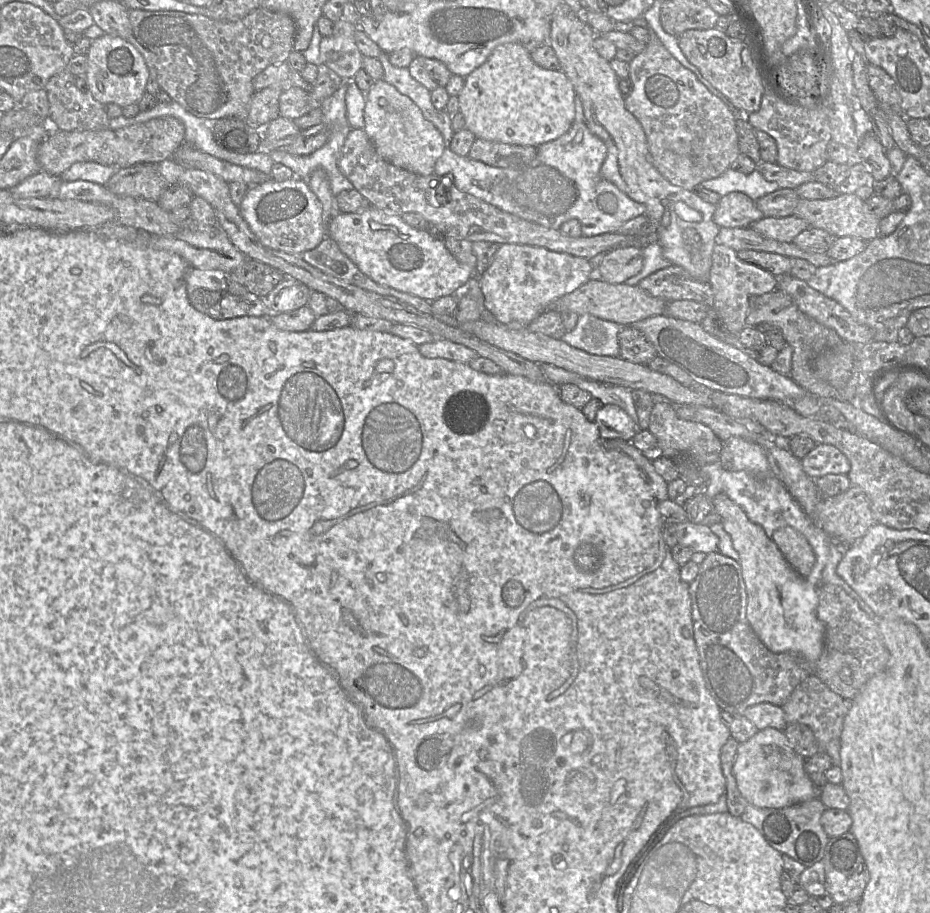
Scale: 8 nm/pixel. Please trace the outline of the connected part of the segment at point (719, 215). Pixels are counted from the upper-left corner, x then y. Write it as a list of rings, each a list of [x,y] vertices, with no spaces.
[[[731,192],[720,198],[713,220],[720,228],[748,228],[763,217],[755,201],[742,192]]]

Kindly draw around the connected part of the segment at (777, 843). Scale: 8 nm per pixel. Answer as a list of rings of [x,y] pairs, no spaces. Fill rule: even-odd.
[[[730,736],[721,748],[720,764],[725,778],[725,795],[728,812],[742,821],[753,825],[766,842],[782,855],[786,855],[810,867],[824,857],[829,836],[825,833],[820,818],[826,807],[819,798],[784,808],[759,808],[750,804],[739,792],[732,767],[737,754],[739,742]]]

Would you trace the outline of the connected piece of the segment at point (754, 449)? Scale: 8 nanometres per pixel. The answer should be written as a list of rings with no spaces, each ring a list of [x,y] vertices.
[[[738,437],[722,441],[722,448],[731,453],[733,471],[767,474],[770,467],[764,449],[757,443]]]

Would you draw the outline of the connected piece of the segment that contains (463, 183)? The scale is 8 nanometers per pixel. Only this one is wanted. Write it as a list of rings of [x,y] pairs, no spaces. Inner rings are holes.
[[[389,53],[378,57],[384,69],[383,80],[409,97],[421,110],[423,116],[441,132],[445,150],[437,160],[434,174],[451,177],[462,192],[479,198],[497,208],[551,229],[560,230],[563,223],[576,219],[581,224],[582,236],[592,237],[617,232],[628,220],[646,214],[645,205],[632,200],[608,180],[601,178],[600,170],[607,156],[605,143],[587,127],[580,97],[575,95],[574,122],[564,135],[540,145],[534,160],[521,168],[499,168],[459,156],[451,151],[454,135],[451,117],[446,110],[437,110],[431,101],[431,91],[416,81],[406,67],[396,67],[389,61]],[[603,193],[613,193],[618,208],[614,214],[603,212],[597,199]]]

